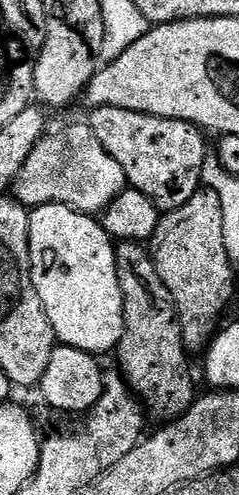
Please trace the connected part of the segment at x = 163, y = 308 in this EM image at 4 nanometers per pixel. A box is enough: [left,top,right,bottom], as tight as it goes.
[114,242,198,424]

